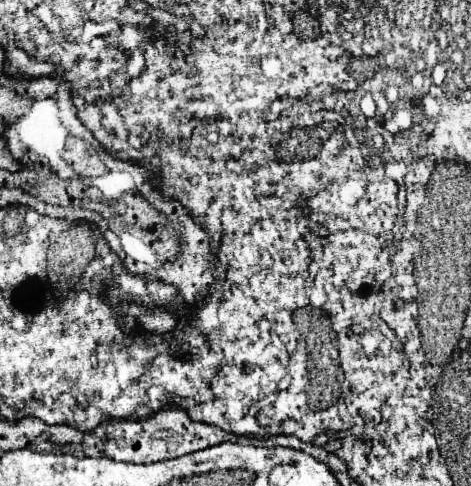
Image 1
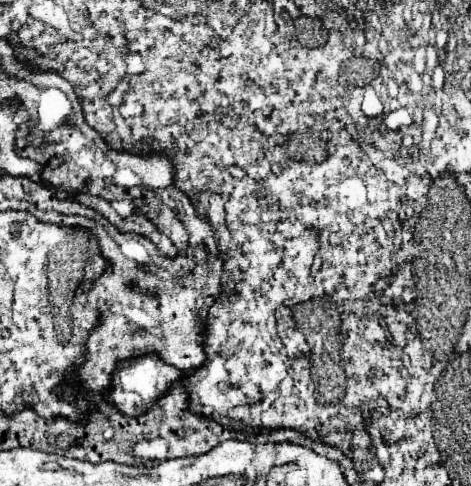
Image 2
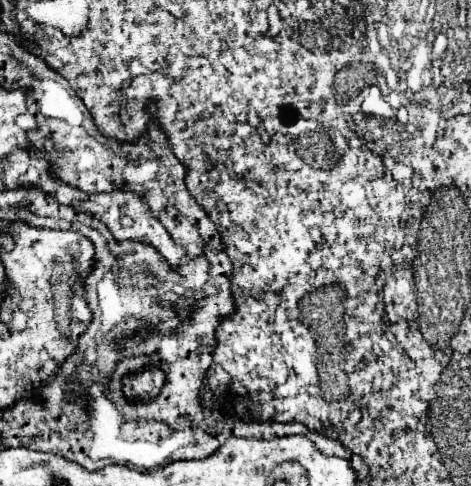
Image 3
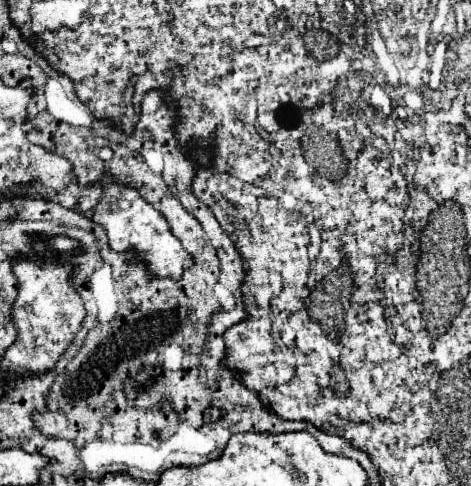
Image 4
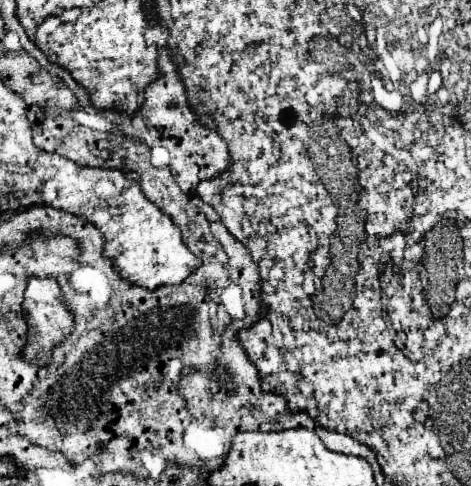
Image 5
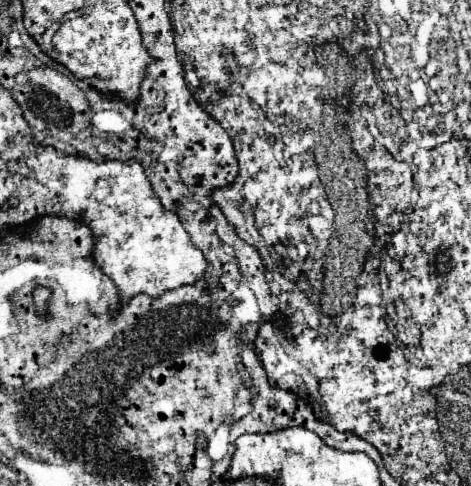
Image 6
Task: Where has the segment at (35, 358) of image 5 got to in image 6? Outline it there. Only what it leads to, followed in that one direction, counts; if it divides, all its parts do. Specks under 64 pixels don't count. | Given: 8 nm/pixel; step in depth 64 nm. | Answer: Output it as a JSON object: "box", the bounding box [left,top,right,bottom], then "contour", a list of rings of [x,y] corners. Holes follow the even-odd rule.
{"box":[32,286,50,316],"contour":[[[36,286],[32,290],[32,298],[34,298],[34,306],[36,306],[36,314],[38,316],[46,316],[46,306],[48,306],[48,298],[50,298],[50,290],[44,286]]]}

